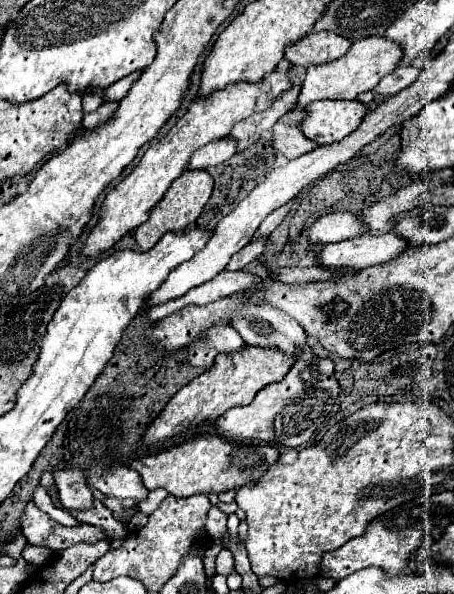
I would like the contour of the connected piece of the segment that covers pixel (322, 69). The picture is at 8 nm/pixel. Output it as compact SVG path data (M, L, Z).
M367 37L367 39L357 39L349 53L337 61L331 61L329 65L315 65L309 67L303 79L303 89L299 93L297 105L283 115L283 123L291 127L299 127L303 119L307 117L307 105L313 101L321 99L357 99L363 91L371 91L385 75L393 73L401 59L401 47L397 43L389 43L385 37Z

